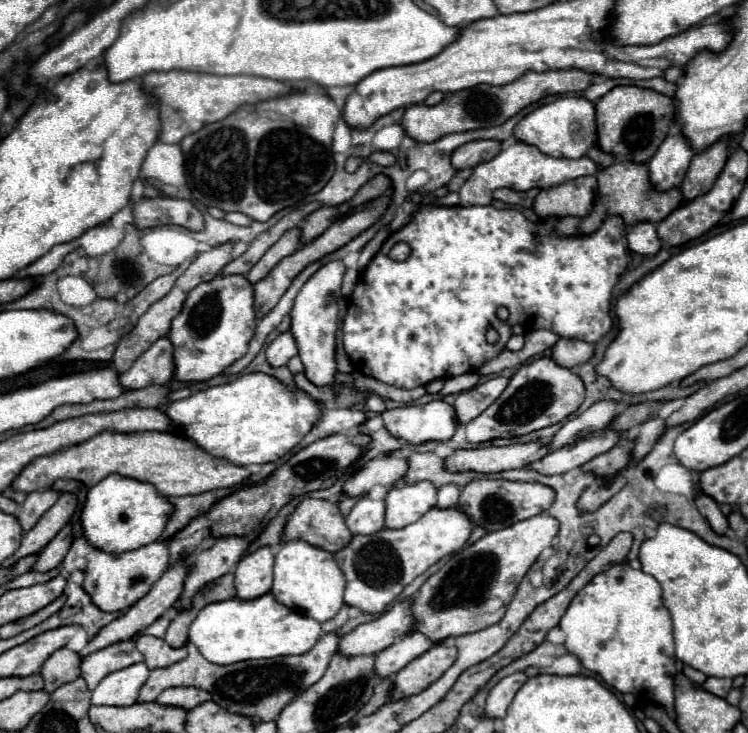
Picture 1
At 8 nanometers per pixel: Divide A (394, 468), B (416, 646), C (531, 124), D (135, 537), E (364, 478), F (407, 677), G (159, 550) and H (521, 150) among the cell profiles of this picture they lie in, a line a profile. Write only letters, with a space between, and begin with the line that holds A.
A E
B
C
D
F
G
H

